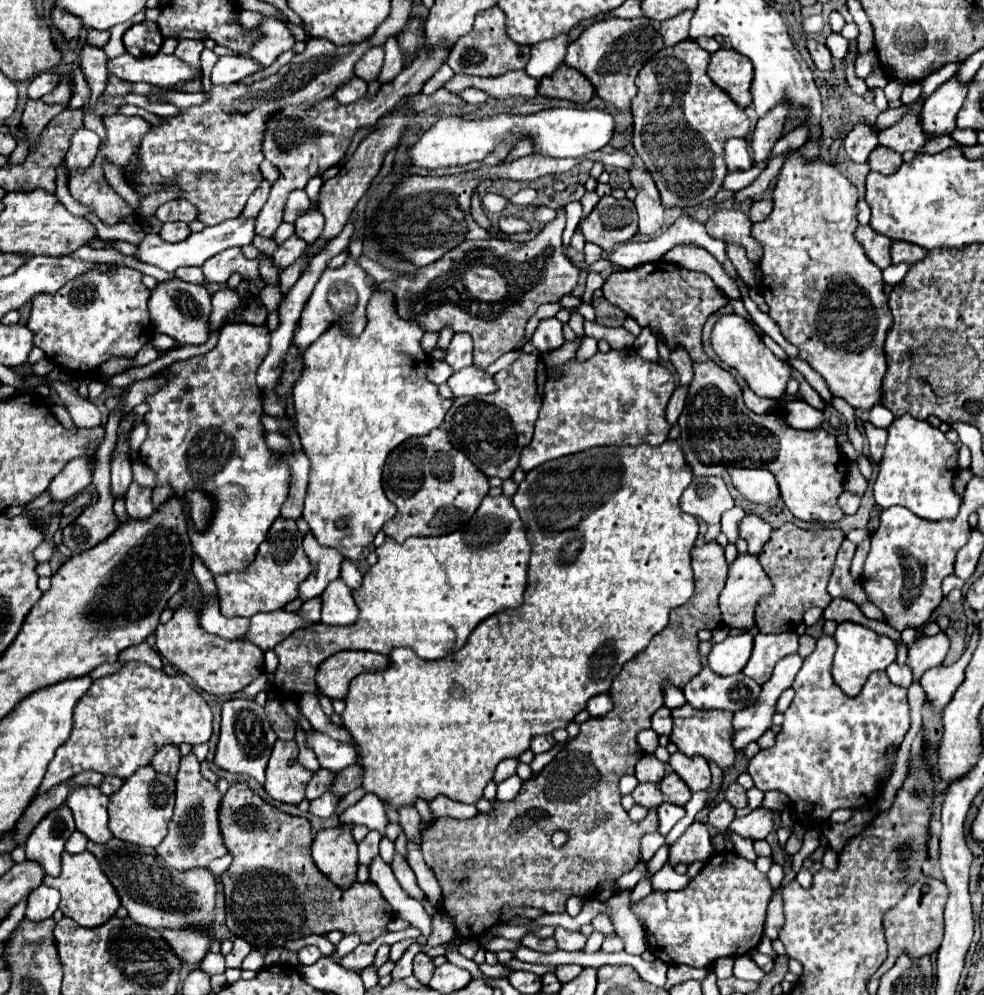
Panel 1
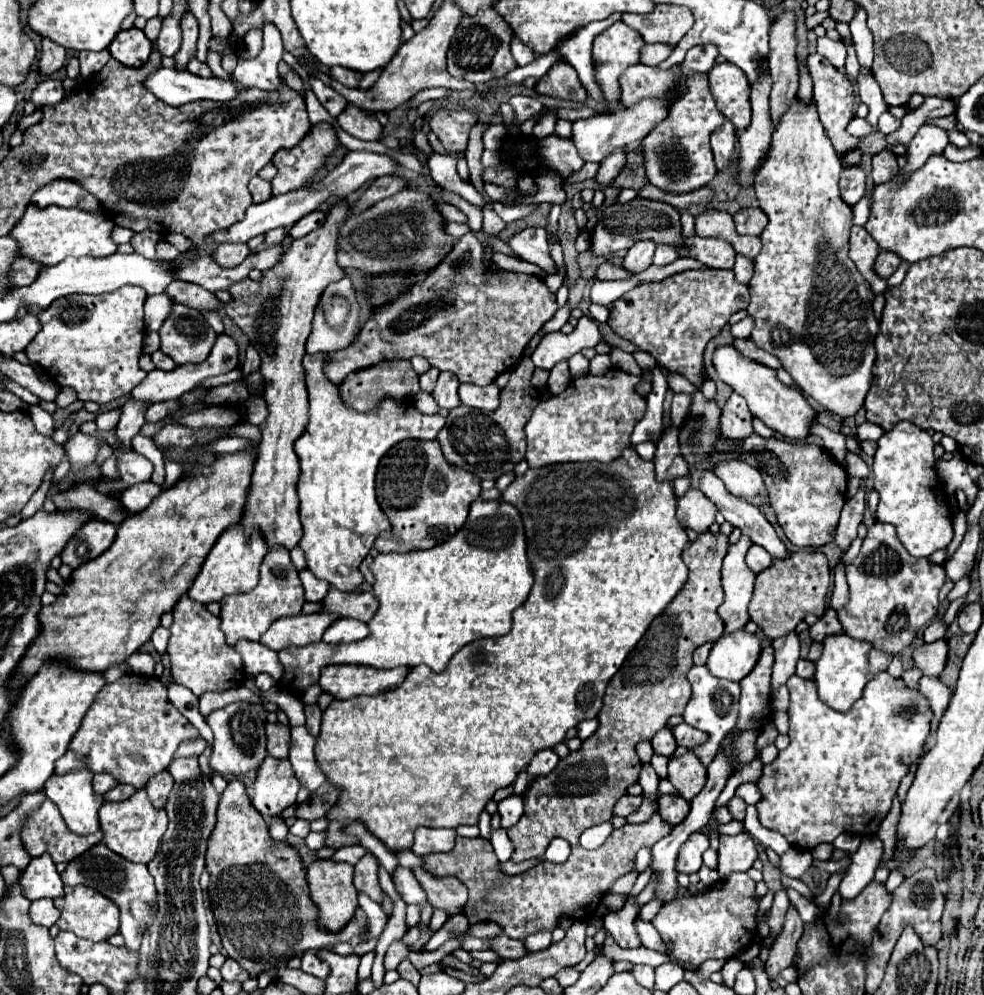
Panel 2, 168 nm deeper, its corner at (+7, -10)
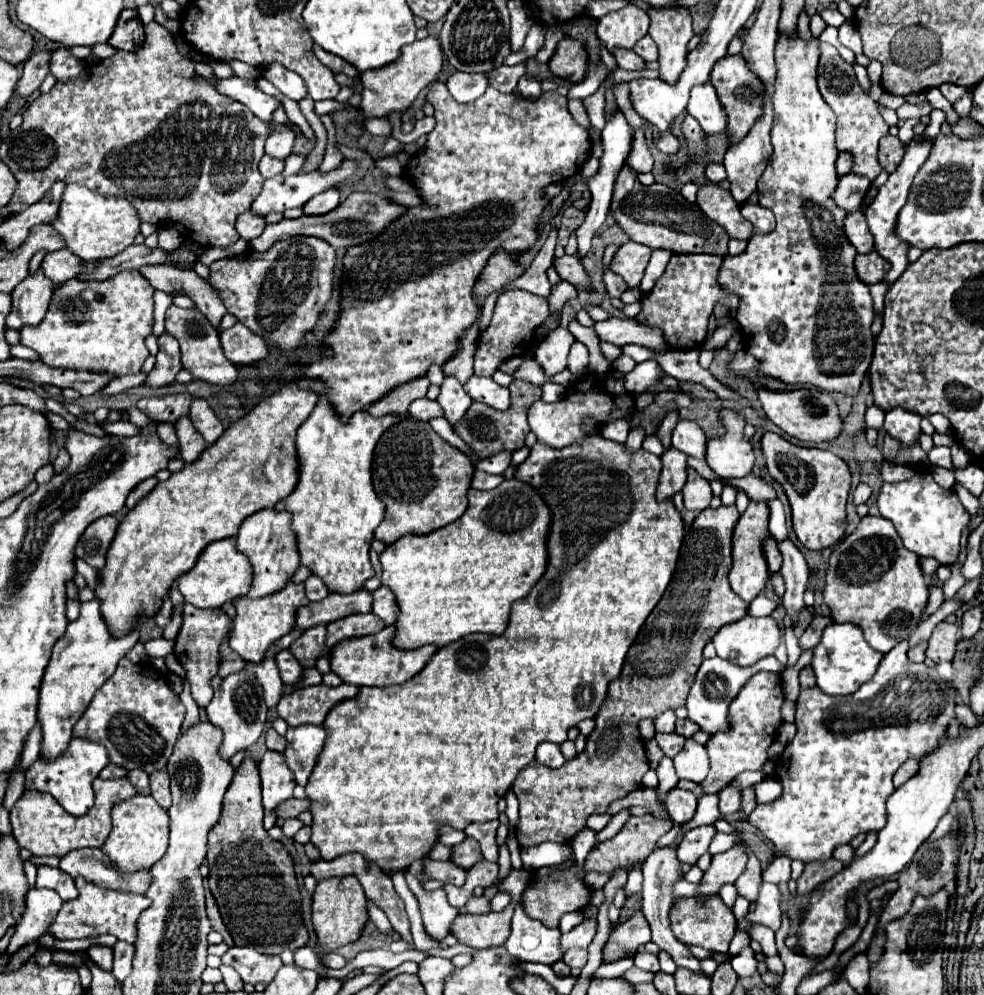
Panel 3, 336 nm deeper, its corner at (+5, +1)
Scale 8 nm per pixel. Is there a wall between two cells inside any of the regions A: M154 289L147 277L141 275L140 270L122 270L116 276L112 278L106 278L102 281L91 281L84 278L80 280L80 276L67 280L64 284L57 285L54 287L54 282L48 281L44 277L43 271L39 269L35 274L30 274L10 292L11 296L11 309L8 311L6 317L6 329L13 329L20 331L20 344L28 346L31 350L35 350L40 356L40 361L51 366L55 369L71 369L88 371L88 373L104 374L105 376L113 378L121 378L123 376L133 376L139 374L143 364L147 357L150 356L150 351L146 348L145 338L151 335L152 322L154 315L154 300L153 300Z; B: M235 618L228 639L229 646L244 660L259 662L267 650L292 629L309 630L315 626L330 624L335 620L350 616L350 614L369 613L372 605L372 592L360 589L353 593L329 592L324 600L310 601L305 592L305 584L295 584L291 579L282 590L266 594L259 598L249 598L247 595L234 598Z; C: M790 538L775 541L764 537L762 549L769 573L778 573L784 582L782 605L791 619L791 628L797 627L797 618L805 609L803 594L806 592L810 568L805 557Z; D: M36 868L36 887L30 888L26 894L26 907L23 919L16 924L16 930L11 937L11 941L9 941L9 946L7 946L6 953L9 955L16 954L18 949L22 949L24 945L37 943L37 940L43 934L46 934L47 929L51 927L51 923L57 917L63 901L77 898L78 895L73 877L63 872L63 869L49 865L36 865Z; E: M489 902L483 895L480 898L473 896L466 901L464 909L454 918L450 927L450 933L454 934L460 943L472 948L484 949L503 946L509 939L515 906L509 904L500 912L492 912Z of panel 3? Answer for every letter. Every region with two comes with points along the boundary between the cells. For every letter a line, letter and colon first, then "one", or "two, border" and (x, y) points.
A: two, border (54, 287), (49, 305), (42, 319), (36, 325), (26, 325), (20, 331)
B: two, border (310, 601), (302, 605), (294, 613), (294, 628)
C: two, border (776, 541), (775, 543), (781, 556), (781, 565), (777, 570), (778, 572)
D: two, border (35, 887), (52, 889), (64, 900)
E: two, border (462, 911), (471, 914), (491, 912)

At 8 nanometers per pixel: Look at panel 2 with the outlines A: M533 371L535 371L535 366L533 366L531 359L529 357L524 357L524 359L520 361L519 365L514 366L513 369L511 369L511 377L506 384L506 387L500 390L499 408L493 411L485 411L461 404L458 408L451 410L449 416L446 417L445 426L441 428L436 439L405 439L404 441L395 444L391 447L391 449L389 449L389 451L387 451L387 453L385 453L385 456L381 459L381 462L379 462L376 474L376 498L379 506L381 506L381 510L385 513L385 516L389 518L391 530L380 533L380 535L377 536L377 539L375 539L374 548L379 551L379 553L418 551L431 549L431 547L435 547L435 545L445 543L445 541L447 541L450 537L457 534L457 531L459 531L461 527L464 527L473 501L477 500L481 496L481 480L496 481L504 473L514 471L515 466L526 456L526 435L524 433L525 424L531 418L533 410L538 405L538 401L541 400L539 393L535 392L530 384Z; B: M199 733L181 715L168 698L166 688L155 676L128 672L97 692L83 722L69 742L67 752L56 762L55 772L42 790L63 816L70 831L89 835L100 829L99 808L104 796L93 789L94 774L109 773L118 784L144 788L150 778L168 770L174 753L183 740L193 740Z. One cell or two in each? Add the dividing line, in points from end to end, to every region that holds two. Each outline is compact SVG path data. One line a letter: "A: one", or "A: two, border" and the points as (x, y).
A: two, border (435, 440), (438, 442), (442, 454), (451, 463), (468, 470), (480, 480)
B: two, border (55, 773), (67, 772), (72, 768), (82, 767), (87, 767), (94, 773)

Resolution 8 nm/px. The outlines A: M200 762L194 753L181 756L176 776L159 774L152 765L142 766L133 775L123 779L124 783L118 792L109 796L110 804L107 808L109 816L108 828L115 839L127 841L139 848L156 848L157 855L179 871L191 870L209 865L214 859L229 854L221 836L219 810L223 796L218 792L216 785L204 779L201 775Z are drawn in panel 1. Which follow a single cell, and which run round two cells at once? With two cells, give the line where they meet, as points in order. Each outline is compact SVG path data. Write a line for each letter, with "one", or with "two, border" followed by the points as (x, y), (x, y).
A: two, border (175, 776), (174, 806), (171, 819), (168, 823), (165, 837), (157, 847)

